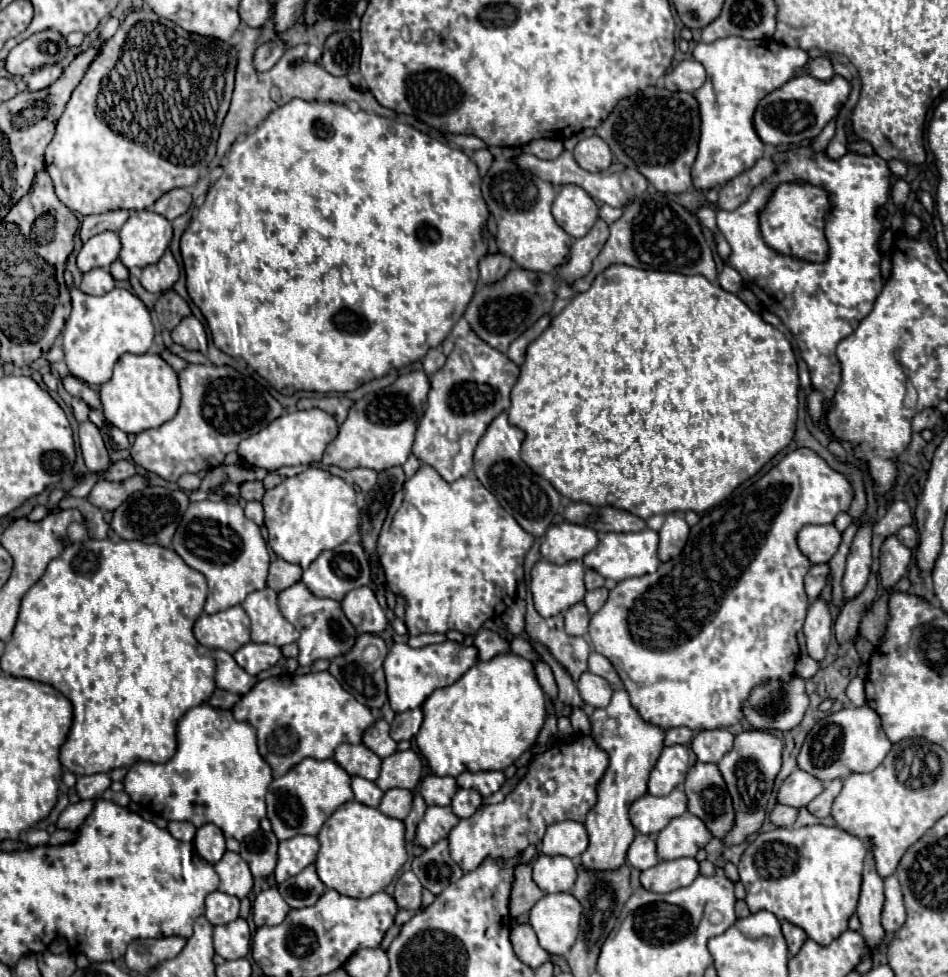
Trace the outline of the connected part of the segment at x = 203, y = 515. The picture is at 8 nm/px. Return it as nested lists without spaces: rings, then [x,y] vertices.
[[[208,499],[190,503],[172,539],[172,549],[186,561],[186,565],[204,573],[208,579],[212,595],[206,599],[206,613],[218,613],[240,605],[248,593],[266,587],[270,567],[268,547],[260,527],[244,515],[244,509],[238,503]]]

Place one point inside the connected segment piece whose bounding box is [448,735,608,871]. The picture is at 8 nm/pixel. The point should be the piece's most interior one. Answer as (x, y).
(501, 830)

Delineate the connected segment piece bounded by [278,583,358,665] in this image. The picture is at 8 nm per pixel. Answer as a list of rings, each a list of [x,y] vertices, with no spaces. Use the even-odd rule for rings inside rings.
[[[296,583],[278,593],[278,603],[280,603],[282,615],[300,631],[300,639],[296,643],[300,649],[298,653],[300,665],[312,665],[316,659],[334,659],[334,657],[346,655],[354,647],[358,631],[346,619],[338,601],[318,599],[306,589],[304,583]]]

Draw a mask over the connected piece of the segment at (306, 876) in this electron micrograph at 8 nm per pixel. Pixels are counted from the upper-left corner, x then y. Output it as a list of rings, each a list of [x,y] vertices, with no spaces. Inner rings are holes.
[[[308,865],[302,873],[288,877],[284,883],[278,883],[278,891],[290,907],[300,909],[314,905],[320,895],[324,895],[326,885],[316,875],[316,867]]]

